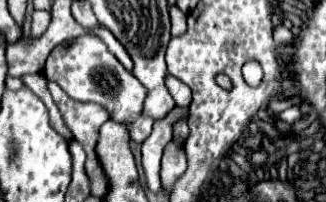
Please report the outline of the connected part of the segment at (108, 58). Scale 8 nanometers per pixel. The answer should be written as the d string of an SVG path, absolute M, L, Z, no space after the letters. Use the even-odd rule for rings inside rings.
M84 35L72 41L68 47L66 43L54 47L46 59L44 77L58 83L62 91L76 101L90 101L102 105L108 111L110 119L126 123L130 139L142 143L150 135L154 121L144 113L146 87L130 71L126 71L122 63L118 63L118 59L106 49L106 45L98 37Z

